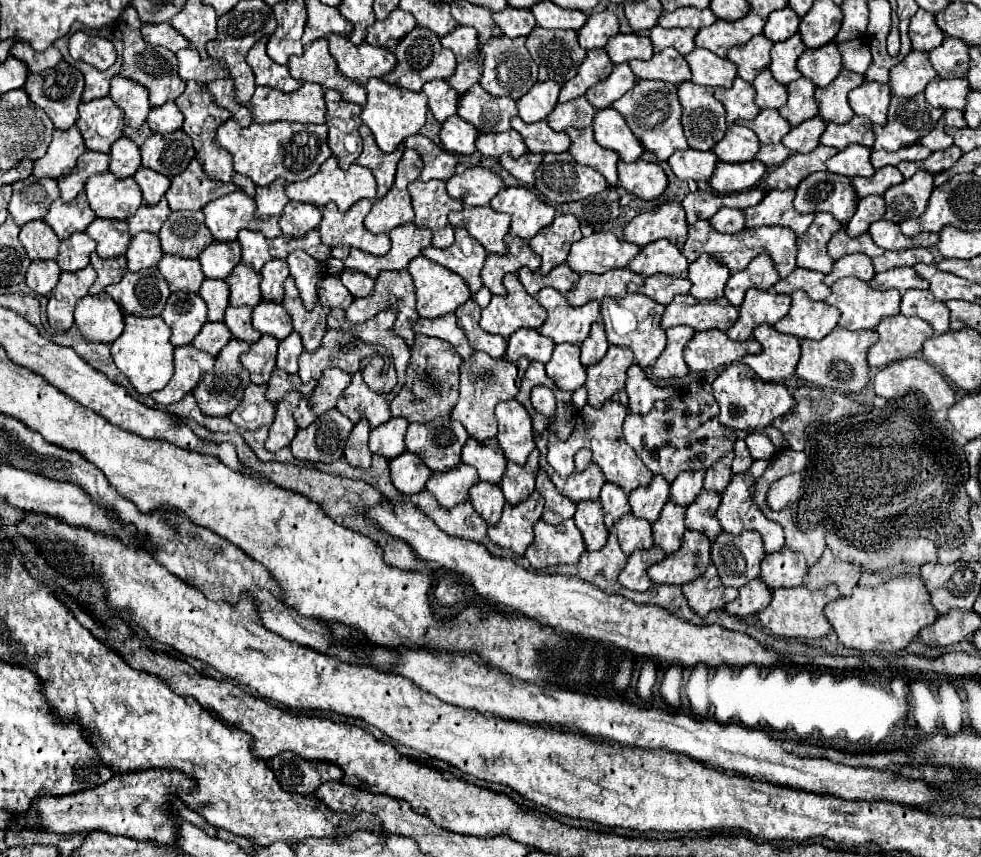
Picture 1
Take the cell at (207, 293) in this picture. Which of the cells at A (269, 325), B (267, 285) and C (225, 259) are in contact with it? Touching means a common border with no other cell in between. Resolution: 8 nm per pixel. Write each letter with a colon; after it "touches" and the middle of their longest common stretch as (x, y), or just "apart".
A: apart
B: apart
C: touches (215, 279)

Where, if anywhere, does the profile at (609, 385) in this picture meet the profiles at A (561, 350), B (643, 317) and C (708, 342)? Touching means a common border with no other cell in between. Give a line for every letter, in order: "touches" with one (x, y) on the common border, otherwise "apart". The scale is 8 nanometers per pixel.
A: touches (586, 377)
B: touches (625, 347)
C: apart

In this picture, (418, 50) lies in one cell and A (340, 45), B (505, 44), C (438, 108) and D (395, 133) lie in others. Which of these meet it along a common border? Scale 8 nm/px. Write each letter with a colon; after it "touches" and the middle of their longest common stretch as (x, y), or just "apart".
A: touches (394, 68)
B: apart
C: touches (432, 79)
D: touches (400, 86)

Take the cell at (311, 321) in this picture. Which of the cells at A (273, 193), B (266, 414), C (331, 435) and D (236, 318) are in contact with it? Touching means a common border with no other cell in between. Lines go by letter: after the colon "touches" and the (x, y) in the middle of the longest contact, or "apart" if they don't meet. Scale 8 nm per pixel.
A: apart
B: apart
C: apart
D: apart

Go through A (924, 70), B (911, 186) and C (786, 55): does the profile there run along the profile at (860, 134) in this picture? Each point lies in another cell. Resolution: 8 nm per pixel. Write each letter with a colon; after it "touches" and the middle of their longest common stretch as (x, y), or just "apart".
A: apart
B: apart
C: apart

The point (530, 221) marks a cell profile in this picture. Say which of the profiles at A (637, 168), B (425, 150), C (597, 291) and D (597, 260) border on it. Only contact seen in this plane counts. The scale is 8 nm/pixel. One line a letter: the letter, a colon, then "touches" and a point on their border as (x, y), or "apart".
A: apart
B: apart
C: apart
D: apart

